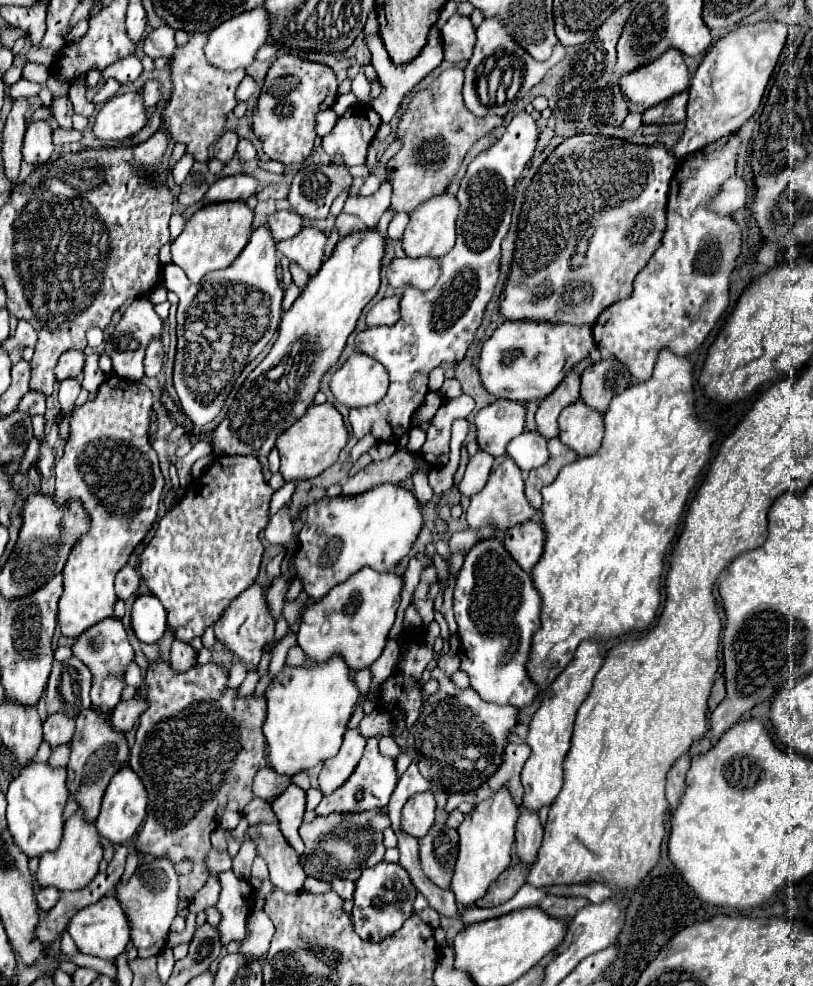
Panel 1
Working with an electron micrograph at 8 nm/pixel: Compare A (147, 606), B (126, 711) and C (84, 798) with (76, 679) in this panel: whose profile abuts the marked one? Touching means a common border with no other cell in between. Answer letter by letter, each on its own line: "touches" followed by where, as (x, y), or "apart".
A: apart
B: apart
C: touches (82, 710)

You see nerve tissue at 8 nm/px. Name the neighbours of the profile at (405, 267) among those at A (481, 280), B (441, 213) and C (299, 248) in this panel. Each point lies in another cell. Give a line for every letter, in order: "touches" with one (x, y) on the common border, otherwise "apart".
A: touches (435, 282)
B: touches (423, 255)
C: apart

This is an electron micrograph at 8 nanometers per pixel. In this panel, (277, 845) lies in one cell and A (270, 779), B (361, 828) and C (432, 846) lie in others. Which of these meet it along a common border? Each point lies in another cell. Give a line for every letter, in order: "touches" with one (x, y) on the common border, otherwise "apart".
A: apart
B: touches (302, 866)
C: apart

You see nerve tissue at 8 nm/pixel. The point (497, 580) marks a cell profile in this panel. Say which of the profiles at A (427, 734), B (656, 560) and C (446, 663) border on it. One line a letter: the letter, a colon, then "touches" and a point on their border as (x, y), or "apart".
A: touches (491, 702)
B: touches (534, 633)
C: touches (459, 661)

